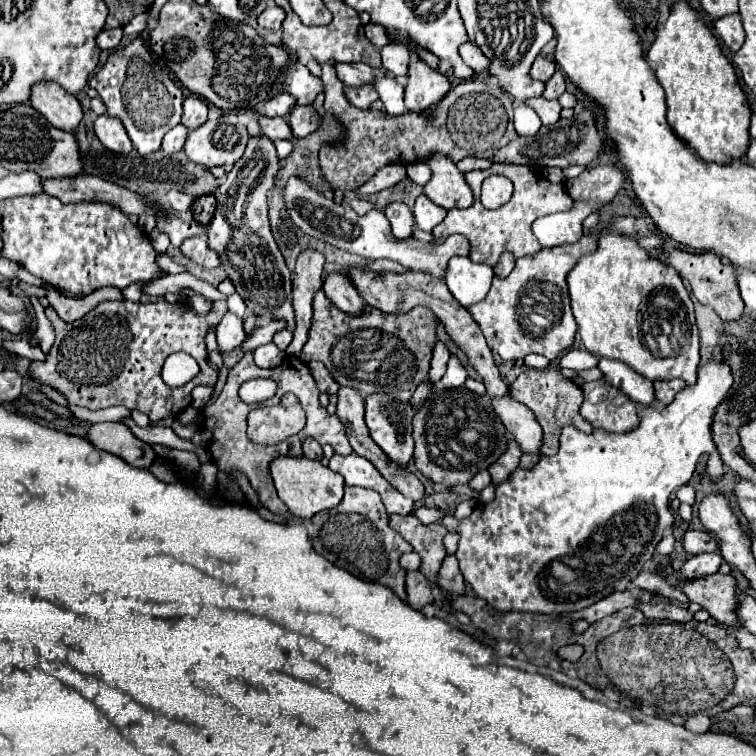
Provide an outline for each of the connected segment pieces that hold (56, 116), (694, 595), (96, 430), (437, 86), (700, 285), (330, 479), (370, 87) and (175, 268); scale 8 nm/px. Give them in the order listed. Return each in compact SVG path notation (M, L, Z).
M42 80L40 84L34 84L30 104L38 112L42 112L48 122L66 132L72 132L82 120L82 108L76 96L68 94L56 82Z
M716 572L700 580L684 582L680 590L688 596L690 602L696 602L704 610L708 610L720 624L728 628L742 628L740 616L736 614L736 608L740 604L740 592L736 588L736 580L732 574L724 576Z
M102 422L88 428L88 440L104 452L110 452L136 468L150 468L154 462L154 450L138 440L124 424L120 422Z
M412 60L408 68L408 84L404 92L404 102L410 112L420 112L424 118L432 118L430 110L448 94L452 88L450 80L432 70L422 60Z
M666 250L666 260L680 272L680 276L690 284L692 294L700 304L710 306L722 320L738 320L744 312L744 302L740 300L740 292L736 288L736 270L732 264L720 260L714 252L680 252Z
M278 456L270 464L270 476L282 502L298 518L312 518L322 510L334 508L344 496L344 478L318 460L306 456Z
M374 82L372 84L366 84L366 86L356 86L356 88L348 88L346 90L346 98L350 100L350 104L366 110L374 100L378 100L376 96L376 88L374 88Z
M160 254L160 260L158 260L158 264L168 272L168 274L178 274L178 272L186 272L186 268L182 266L182 264L178 264L178 262L174 262L170 256L166 256L166 254Z

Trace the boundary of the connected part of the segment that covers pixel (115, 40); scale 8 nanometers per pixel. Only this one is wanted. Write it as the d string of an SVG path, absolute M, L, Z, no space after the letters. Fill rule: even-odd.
M116 28L116 30L102 30L100 34L98 34L98 38L96 38L96 42L98 42L98 46L102 48L102 50L108 50L108 48L116 48L118 44L120 44L120 40L122 40L122 28Z

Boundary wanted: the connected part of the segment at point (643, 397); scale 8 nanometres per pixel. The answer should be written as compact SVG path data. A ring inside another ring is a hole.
M602 358L600 364L598 364L598 368L606 374L604 382L608 382L614 388L622 390L634 402L640 402L640 404L646 404L646 406L654 402L652 382L644 380L638 372L634 372L632 368L628 368L624 362Z

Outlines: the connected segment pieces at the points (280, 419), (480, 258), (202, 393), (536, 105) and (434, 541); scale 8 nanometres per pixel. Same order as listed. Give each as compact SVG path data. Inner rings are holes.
M284 394L278 406L260 406L248 414L248 438L258 444L278 444L300 432L306 416L294 394Z
M492 164L486 170L472 170L465 173L465 179L476 196L476 202L472 204L472 208L466 208L466 210L448 210L446 220L440 222L432 232L436 238L440 238L438 244L444 242L450 234L464 234L470 242L470 260L472 262L496 266L500 254L506 250L512 252L516 258L536 254L540 250L540 246L532 234L532 222L540 216L572 208L572 198L566 192L564 184L552 184L544 176L532 172L526 166ZM492 174L504 174L514 184L512 200L508 200L506 204L502 204L496 210L488 210L480 204L480 186L482 186L484 178L492 176Z
M196 386L194 390L192 390L192 398L194 398L194 408L196 410L202 410L206 404L208 404L208 400L212 398L212 392L214 392L214 388L212 386Z
M530 98L530 100L526 100L526 104L528 106L532 106L536 112L538 112L538 116L542 118L542 124L554 124L554 122L558 122L560 120L560 104L558 104L558 100L546 100L546 98Z
M398 514L390 516L390 526L398 530L406 542L412 544L414 552L422 558L420 572L434 584L436 572L446 556L444 536L448 530L442 524L424 526L418 518L410 514L408 516L398 516Z

